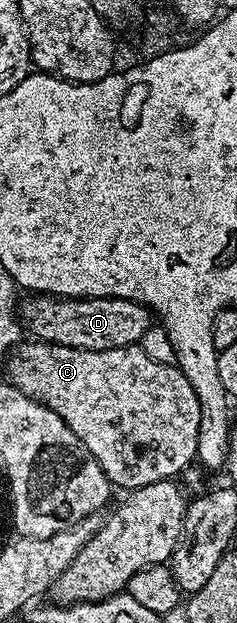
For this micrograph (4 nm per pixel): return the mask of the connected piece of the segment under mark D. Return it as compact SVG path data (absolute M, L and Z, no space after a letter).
M36 294L24 305L18 308L18 316L23 327L33 333L33 337L47 340L49 344L61 344L71 348L86 348L88 350L110 350L121 348L127 344L140 344L148 328L153 327L154 316L143 304L133 300L123 300L113 296L85 296L83 298L69 298L67 296L49 296L47 294Z

